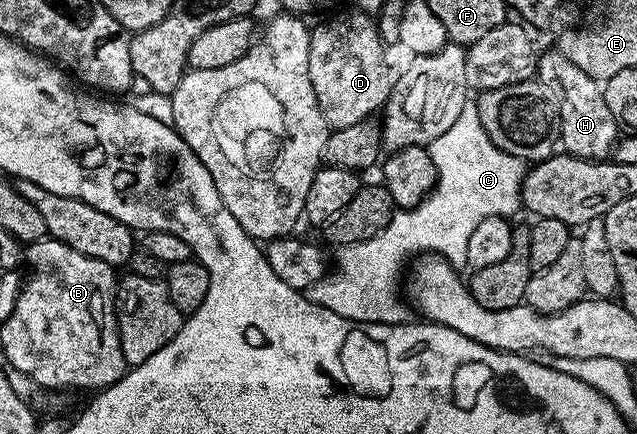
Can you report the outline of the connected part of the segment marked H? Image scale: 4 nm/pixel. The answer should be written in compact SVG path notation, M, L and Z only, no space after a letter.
M552 49L539 56L538 79L552 92L560 109L560 138L563 150L579 159L604 161L611 156L616 145L618 128L614 113L606 106L603 86L592 79L578 65L566 61L559 49Z

